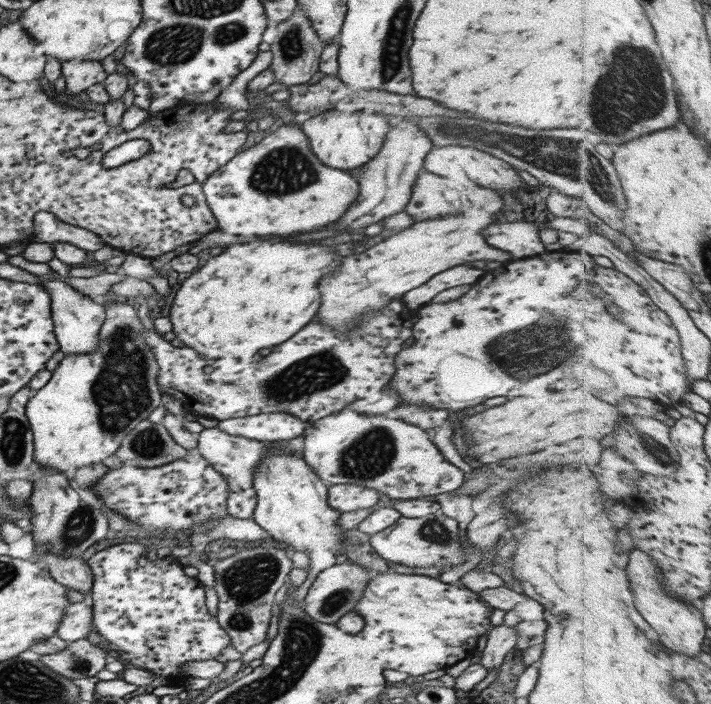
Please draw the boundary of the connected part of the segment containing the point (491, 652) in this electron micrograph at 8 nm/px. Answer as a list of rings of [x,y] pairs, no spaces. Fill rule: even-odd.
[[[502,623],[499,626],[492,626],[492,631],[487,635],[487,643],[481,654],[480,664],[484,668],[500,670],[505,656],[514,648],[517,643],[517,630],[515,627]]]

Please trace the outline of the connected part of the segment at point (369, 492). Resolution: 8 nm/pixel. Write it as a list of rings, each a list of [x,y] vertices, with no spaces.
[[[331,485],[327,492],[328,504],[338,512],[352,512],[363,508],[373,508],[380,494],[373,488],[356,485]]]

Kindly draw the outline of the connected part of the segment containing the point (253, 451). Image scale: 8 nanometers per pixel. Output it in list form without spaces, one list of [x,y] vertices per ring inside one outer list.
[[[218,427],[205,428],[195,436],[195,445],[200,454],[226,479],[229,495],[227,498],[227,512],[234,518],[252,518],[257,494],[253,487],[253,478],[257,464],[270,452],[286,451],[301,454],[303,451],[303,434],[299,438],[278,443],[248,440],[241,436],[232,436],[222,432]]]

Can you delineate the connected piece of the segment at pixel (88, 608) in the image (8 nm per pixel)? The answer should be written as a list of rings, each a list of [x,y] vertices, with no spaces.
[[[77,602],[66,607],[56,636],[68,643],[86,639],[93,630],[93,606],[89,602]]]

